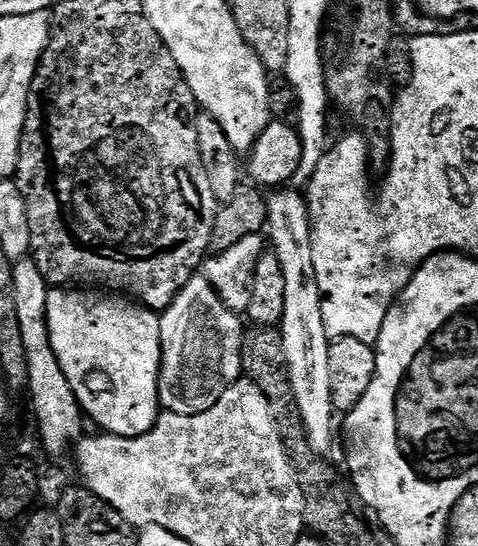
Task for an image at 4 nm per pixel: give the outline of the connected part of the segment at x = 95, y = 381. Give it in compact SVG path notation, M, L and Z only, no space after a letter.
M50 288L46 291L46 333L48 335L48 350L58 361L62 369L63 379L79 378L73 383L74 396L78 405L84 411L85 417L90 418L105 433L118 434L122 438L135 438L148 432L158 421L154 414L154 366L150 366L150 374L146 378L134 378L134 358L138 342L138 318L150 318L154 311L149 310L142 314L146 308L134 310L137 301L126 306L129 297L119 296L114 292L99 292L94 288Z

